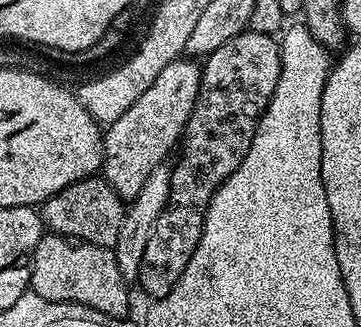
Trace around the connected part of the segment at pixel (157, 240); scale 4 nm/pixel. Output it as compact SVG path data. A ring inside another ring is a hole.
M245 30L231 41L219 45L215 53L204 56L201 69L201 84L199 85L199 97L195 101L195 109L191 113L189 123L185 127L183 142L180 144L181 156L177 164L171 167L171 189L167 197L167 205L163 213L159 213L159 221L153 223L153 236L147 241L147 249L141 258L139 273L136 282L150 296L150 300L161 299L179 281L183 269L187 269L187 261L195 253L199 245L199 237L203 233L205 214L209 208L211 197L239 169L243 157L247 157L247 149L251 149L251 141L255 137L257 120L261 112L267 109L271 97L275 93L275 85L281 76L281 44L274 36L255 33Z

